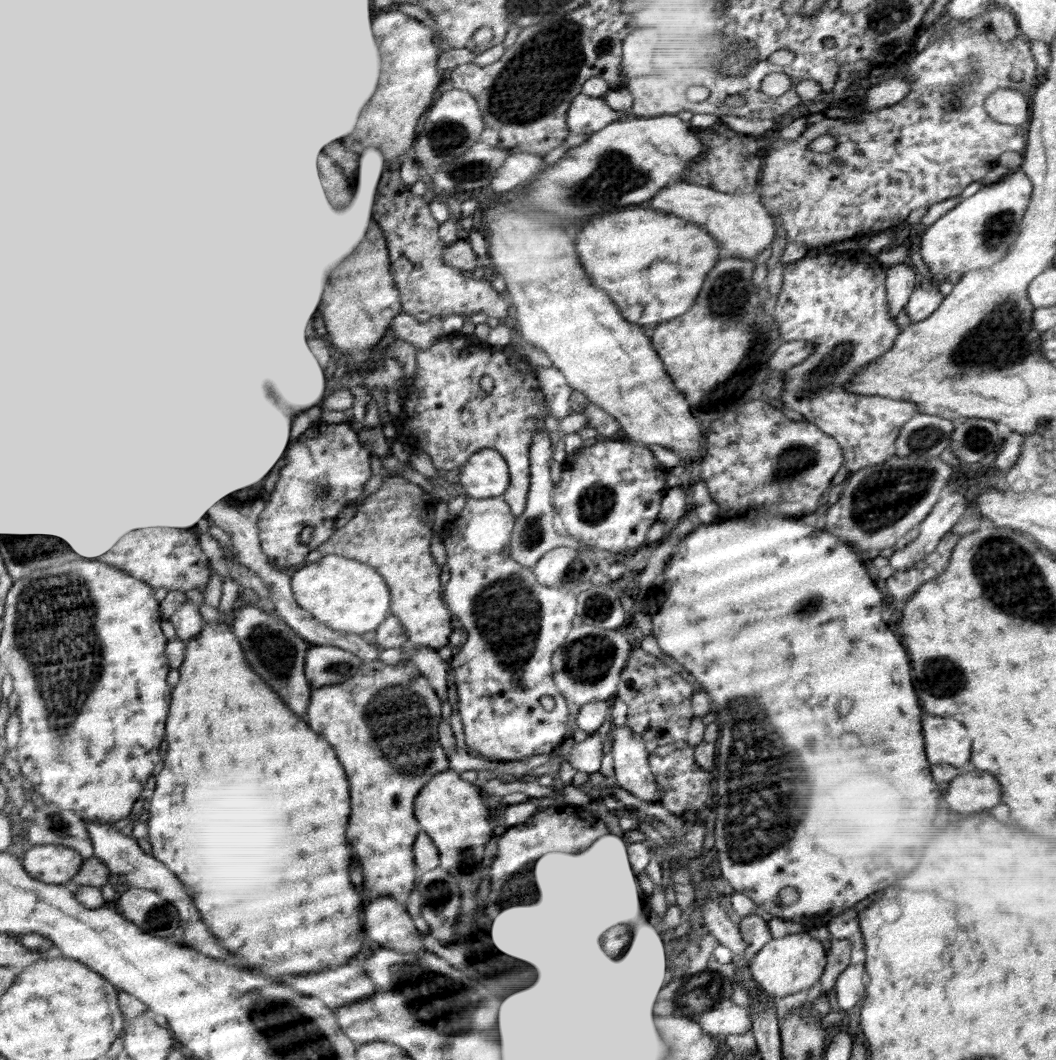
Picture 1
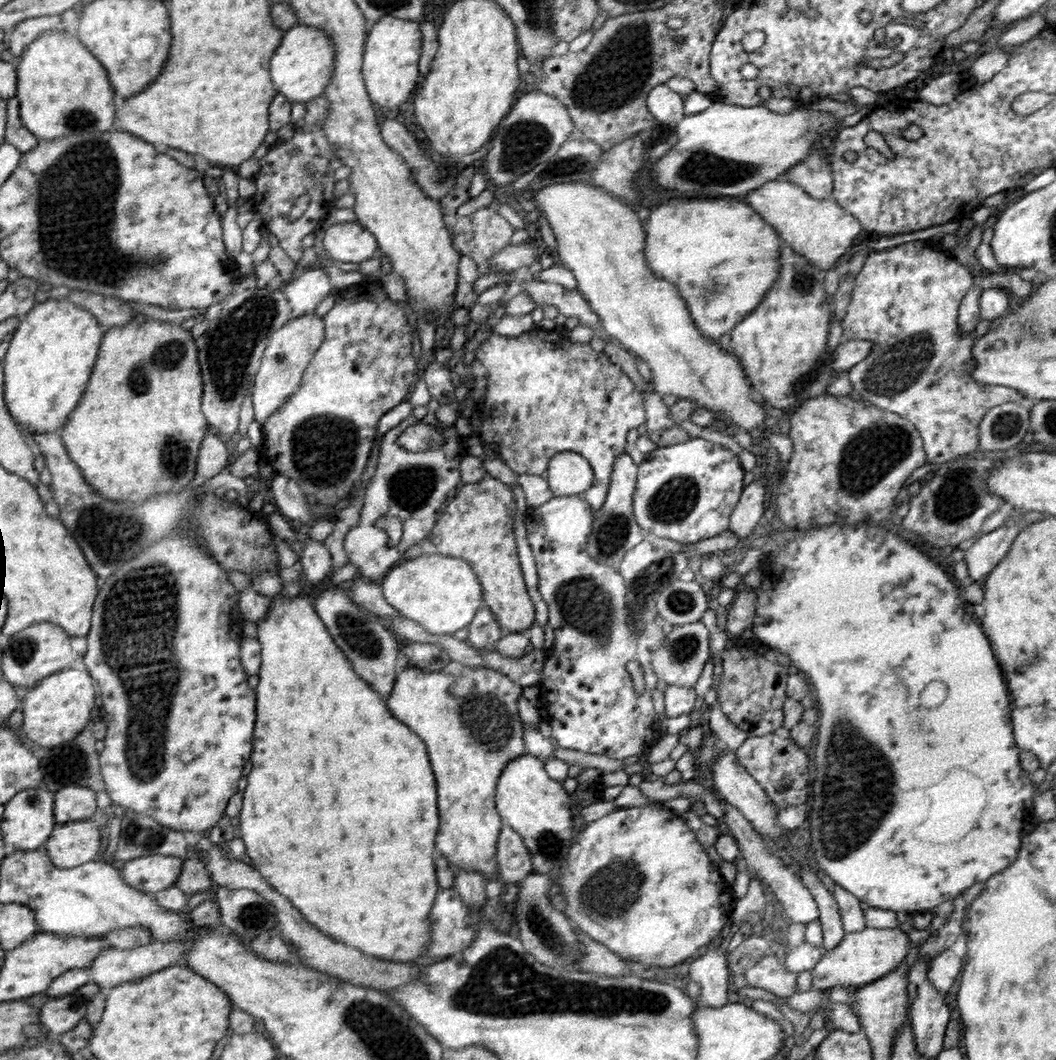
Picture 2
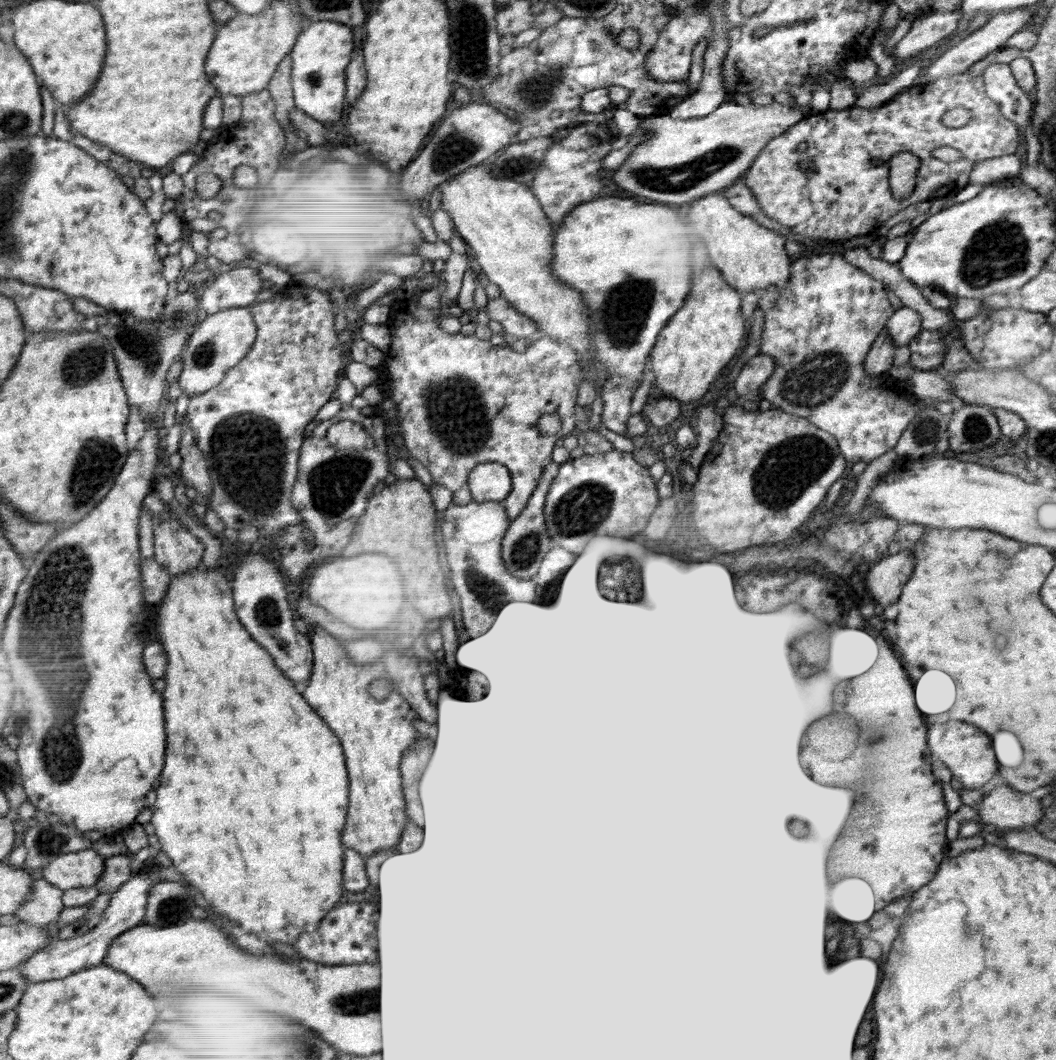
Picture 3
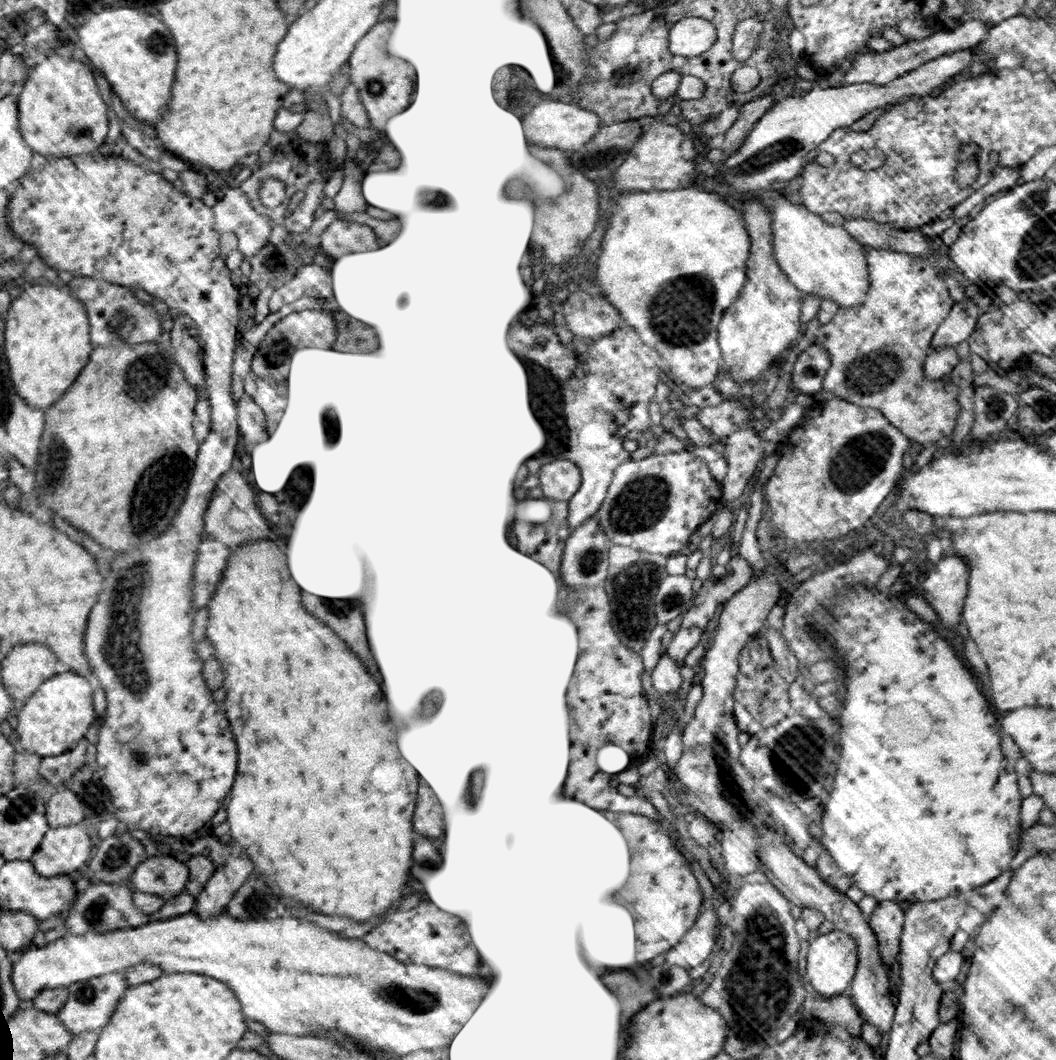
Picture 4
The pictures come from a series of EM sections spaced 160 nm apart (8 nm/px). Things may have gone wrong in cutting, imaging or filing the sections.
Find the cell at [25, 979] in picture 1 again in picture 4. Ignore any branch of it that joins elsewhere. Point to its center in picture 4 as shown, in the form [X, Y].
[164, 1033]

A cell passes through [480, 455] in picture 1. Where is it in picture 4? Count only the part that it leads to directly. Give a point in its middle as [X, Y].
[560, 481]

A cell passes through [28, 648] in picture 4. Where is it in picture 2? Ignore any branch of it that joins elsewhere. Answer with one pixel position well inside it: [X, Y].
[37, 652]

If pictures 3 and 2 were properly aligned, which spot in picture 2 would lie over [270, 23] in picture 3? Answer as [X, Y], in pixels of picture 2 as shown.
[343, 23]

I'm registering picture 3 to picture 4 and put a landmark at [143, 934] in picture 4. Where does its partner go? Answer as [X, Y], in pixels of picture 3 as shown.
[66, 930]

